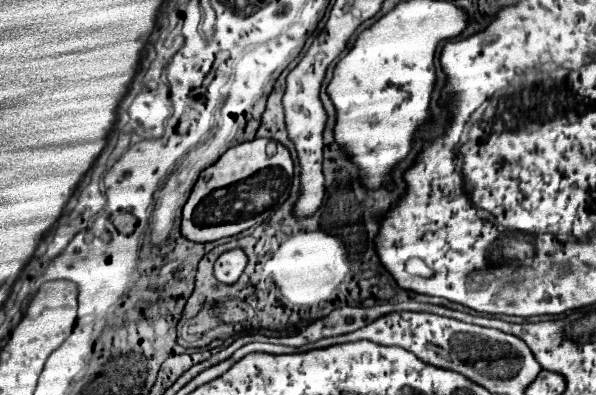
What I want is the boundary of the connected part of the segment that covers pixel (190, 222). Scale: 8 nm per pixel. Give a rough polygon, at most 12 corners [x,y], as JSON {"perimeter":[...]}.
{"perimeter":[[226,150],[200,172],[182,236],[206,244],[264,222],[290,194],[290,152]]}

